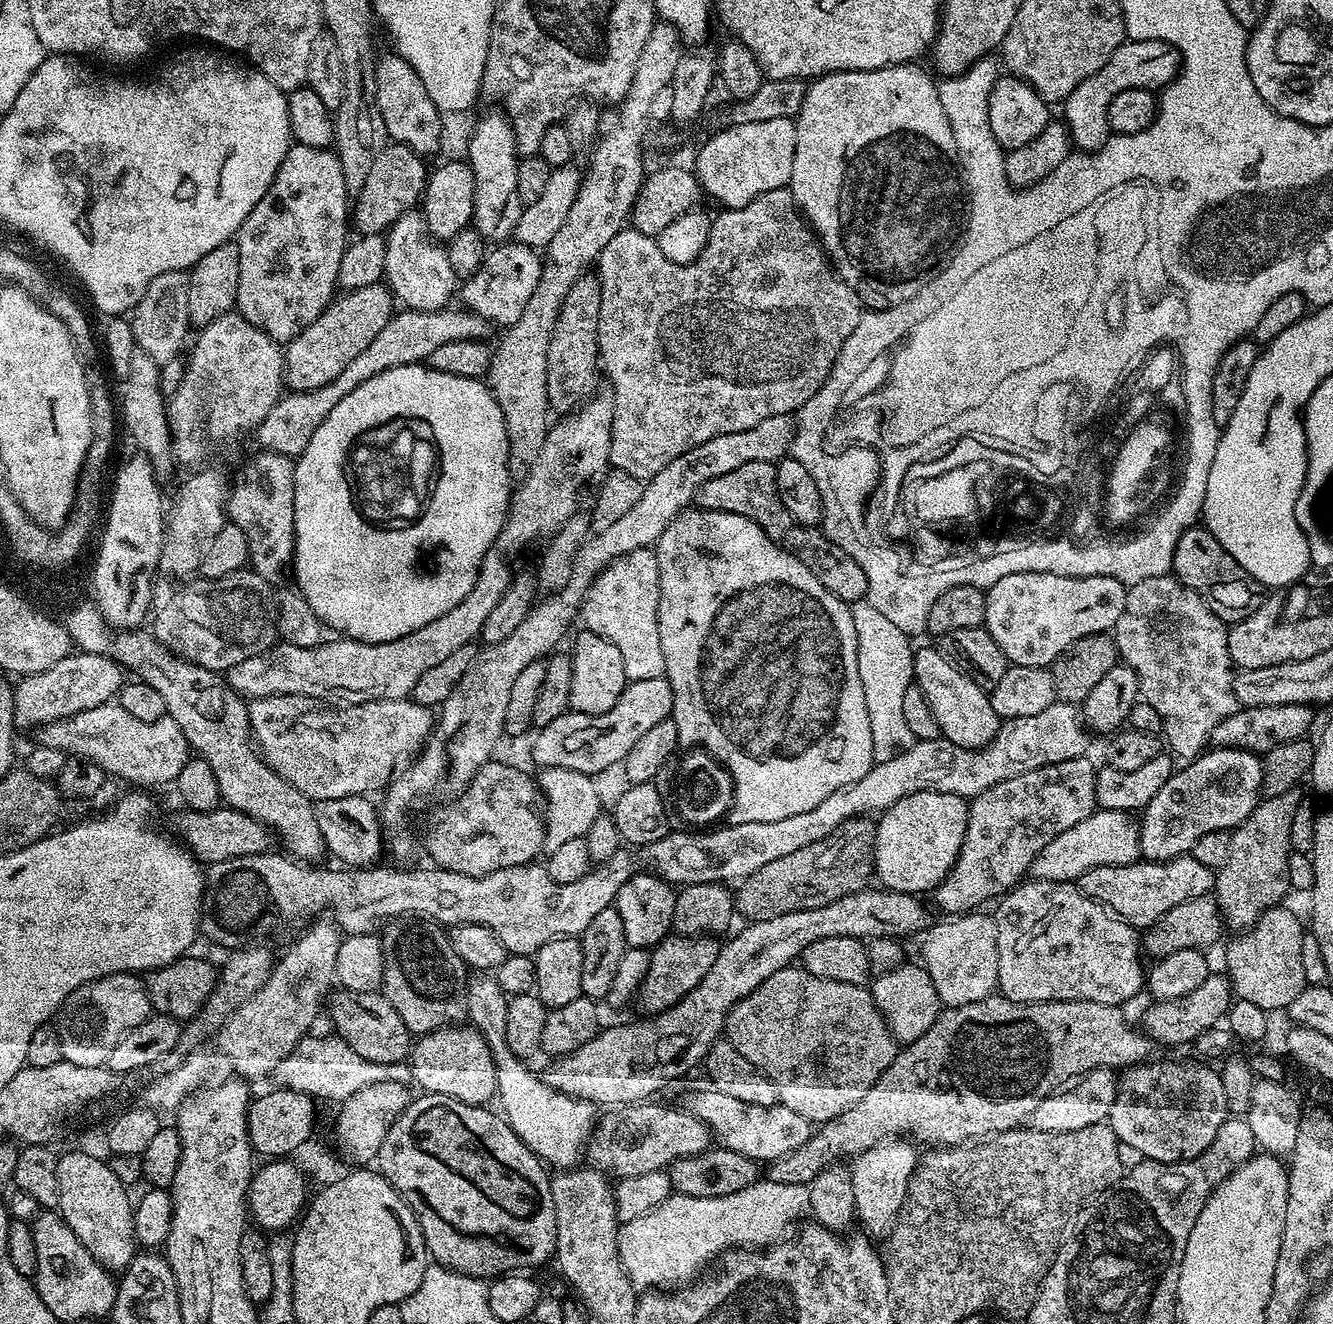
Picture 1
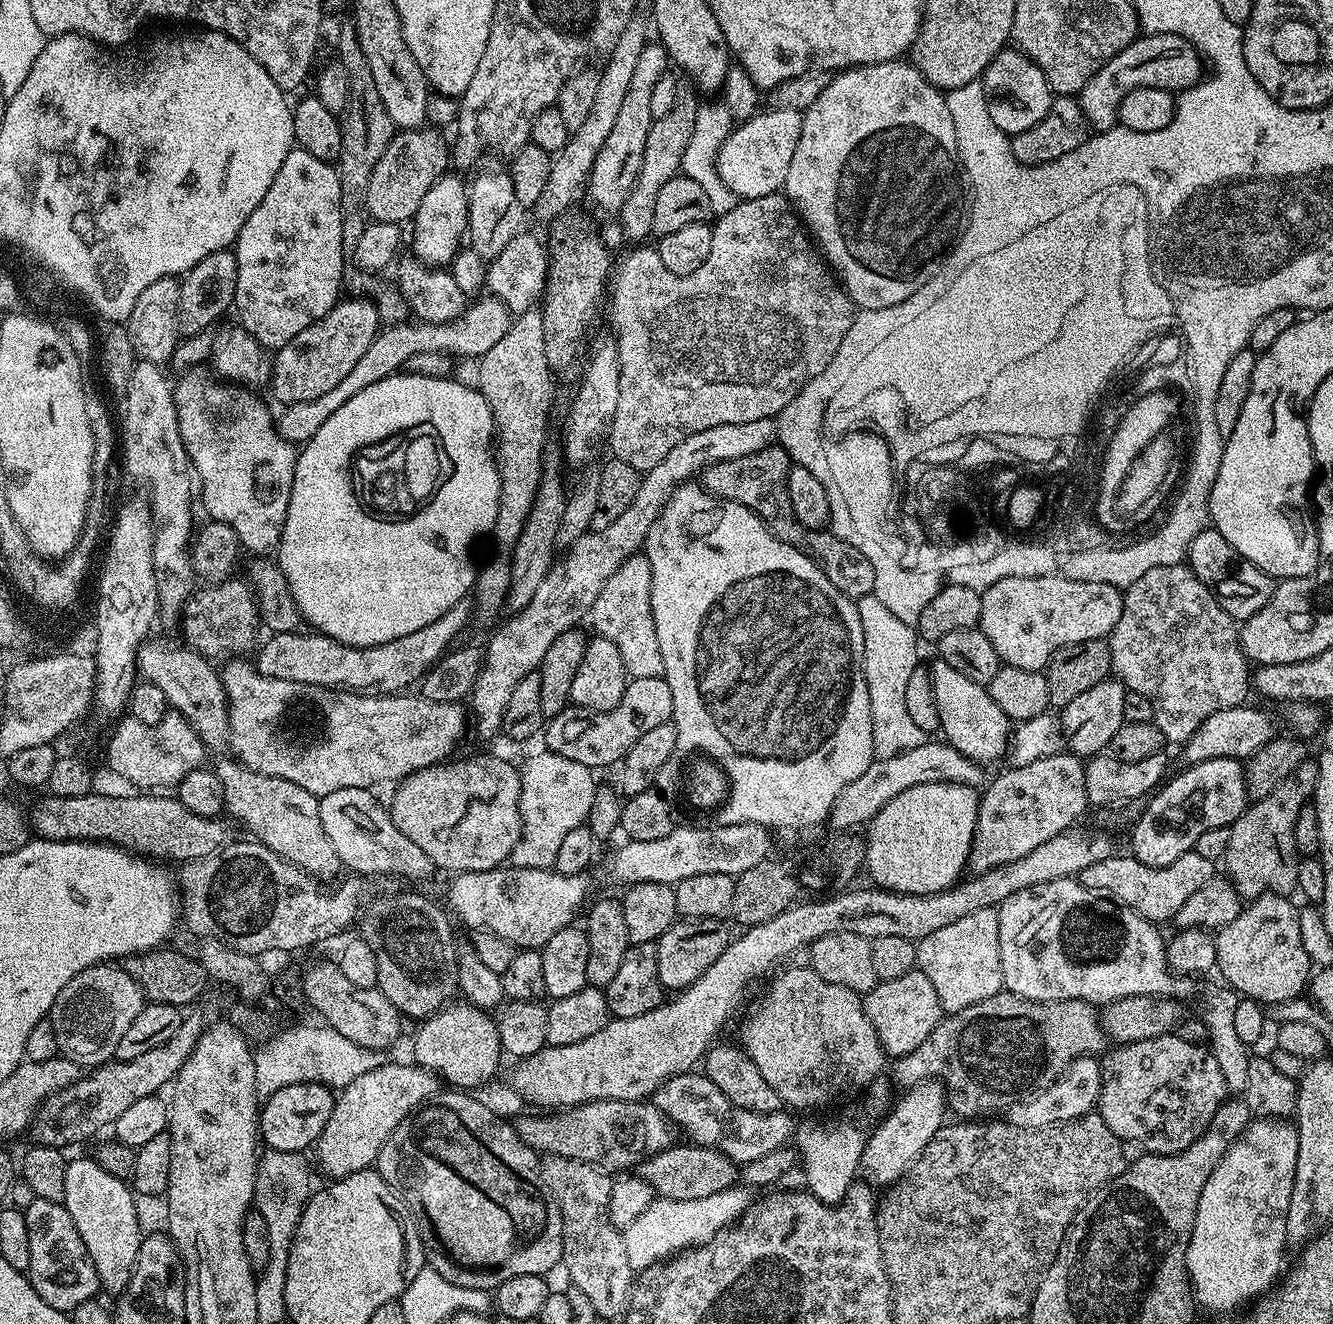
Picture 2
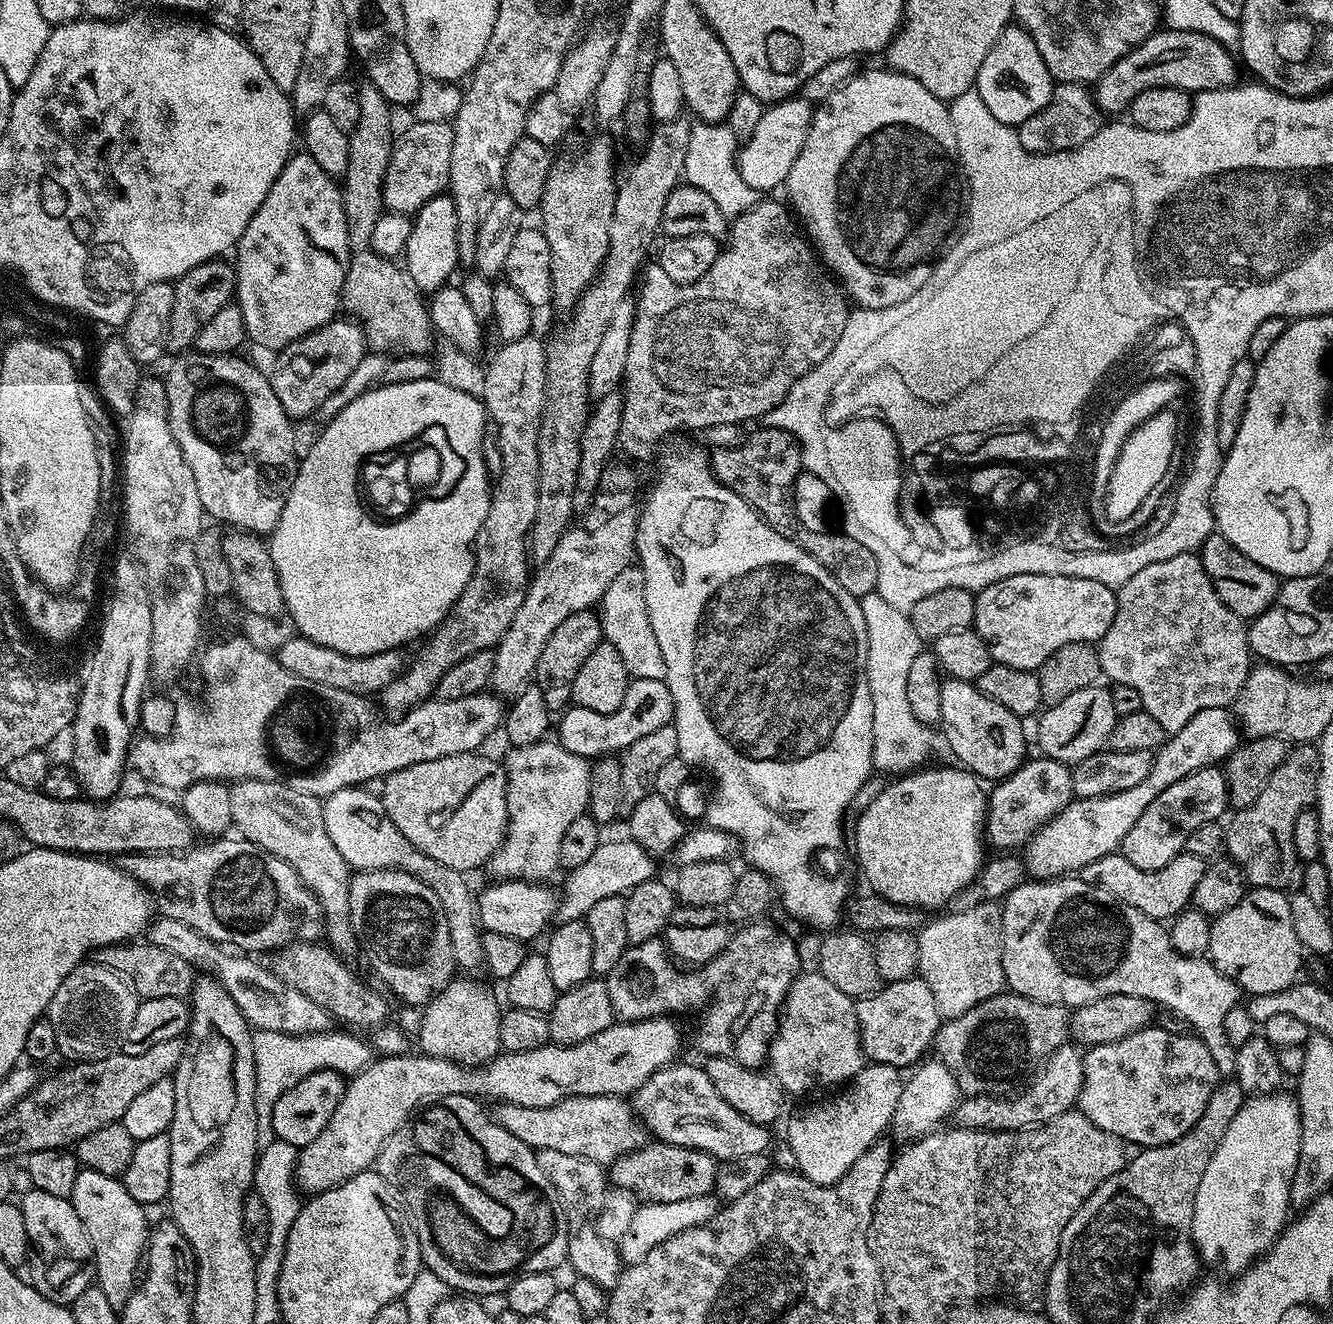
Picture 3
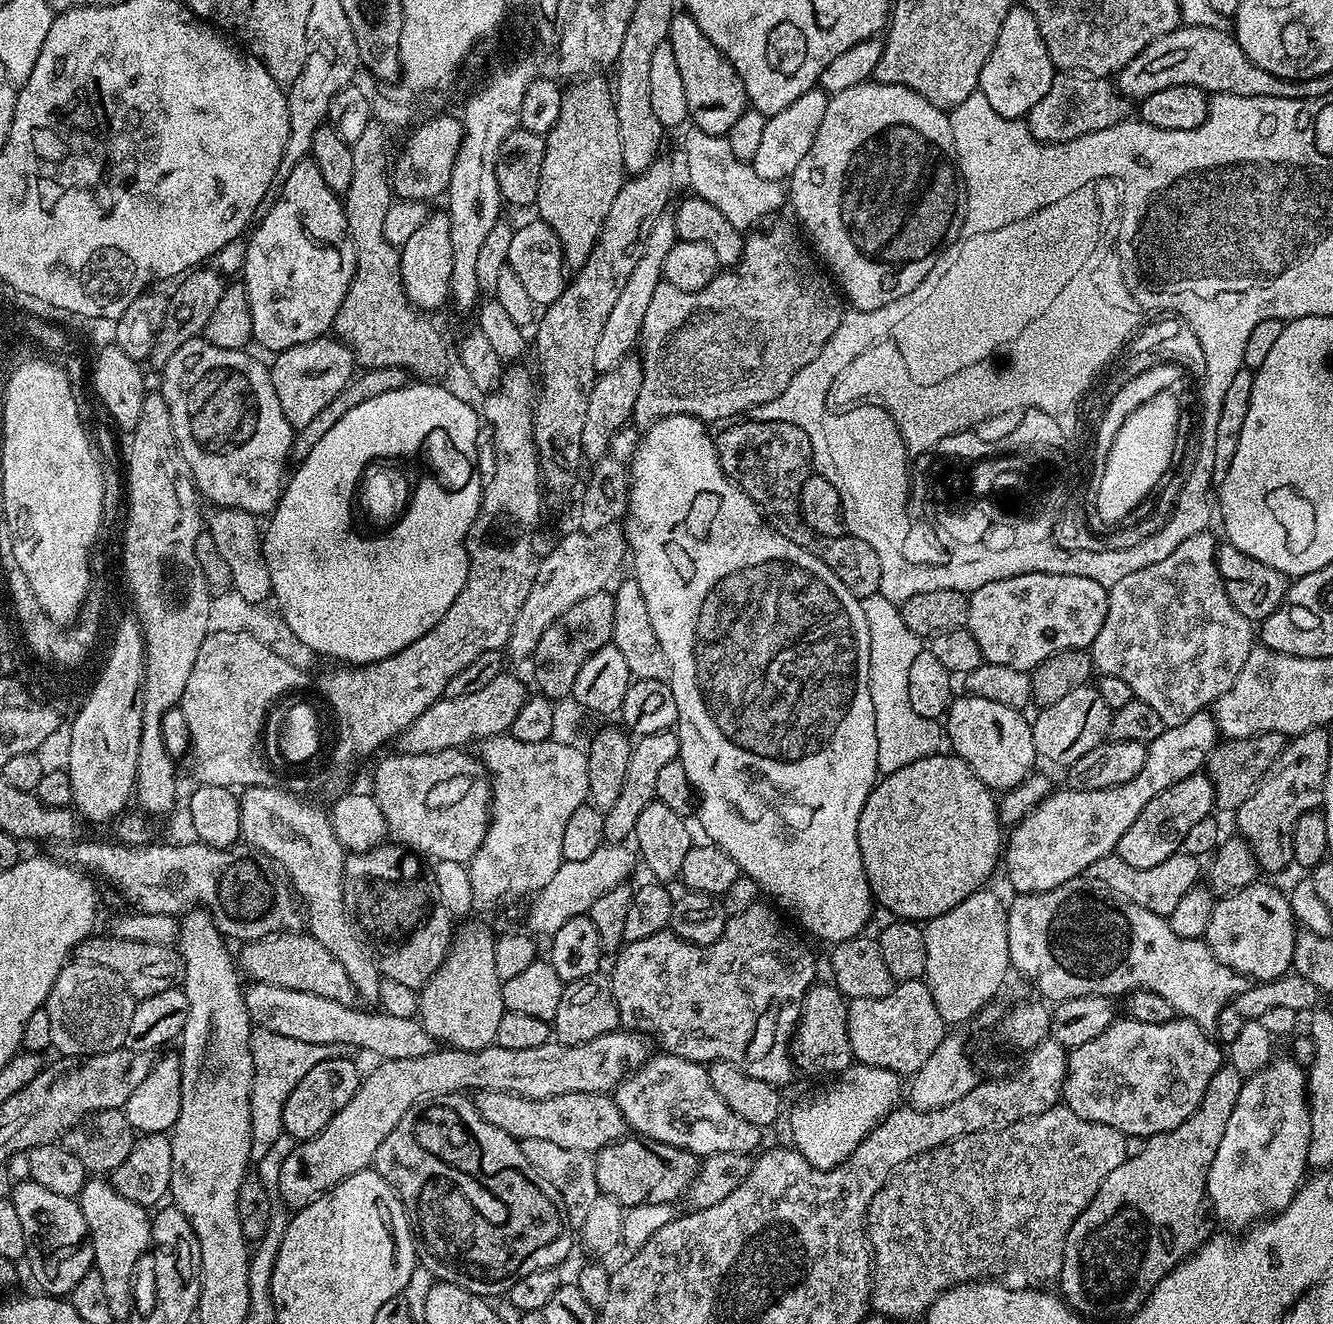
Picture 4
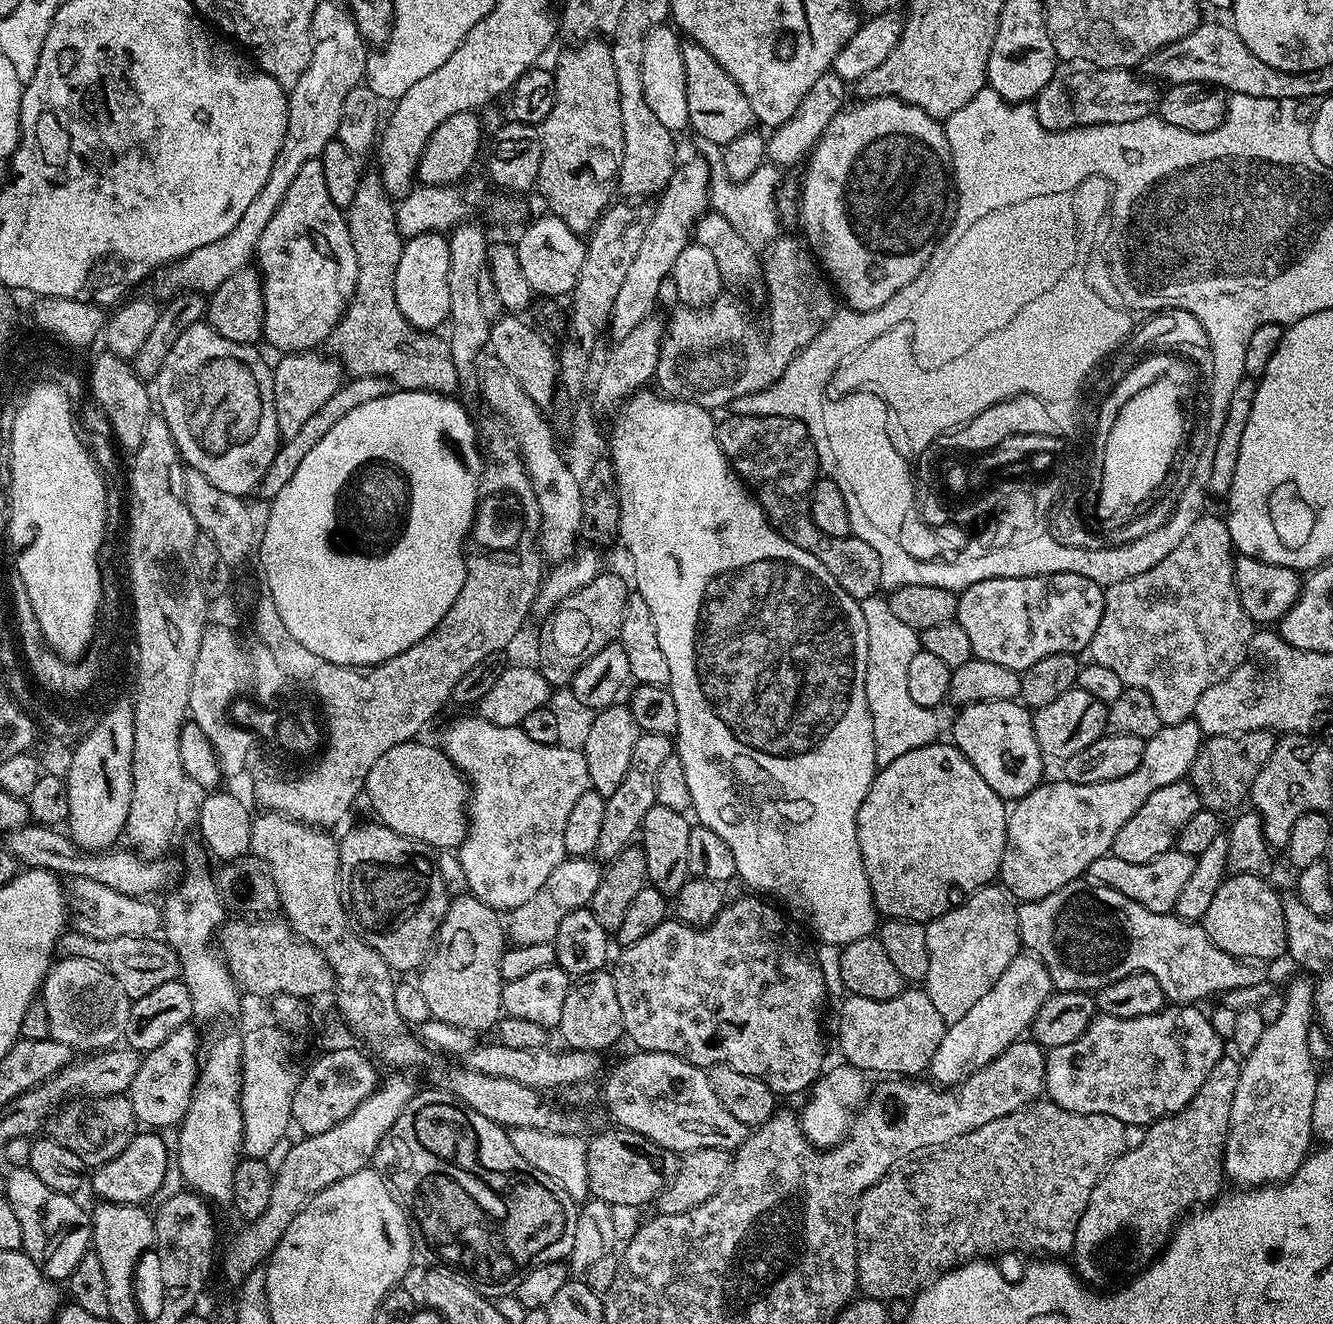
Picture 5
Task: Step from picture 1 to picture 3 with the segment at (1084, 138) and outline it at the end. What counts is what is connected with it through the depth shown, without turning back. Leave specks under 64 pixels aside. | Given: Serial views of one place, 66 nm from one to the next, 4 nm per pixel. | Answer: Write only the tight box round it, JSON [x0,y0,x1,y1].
[1094,27,1238,114]

